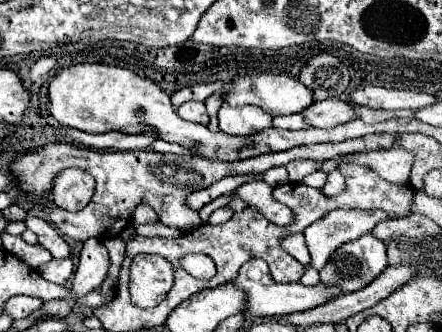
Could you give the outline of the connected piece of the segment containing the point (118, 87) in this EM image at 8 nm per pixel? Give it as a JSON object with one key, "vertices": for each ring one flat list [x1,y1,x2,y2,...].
{"vertices":[[79,63,65,69,59,77,55,77,49,85,49,113,57,119,59,125,79,129,85,133,109,133,111,129,121,133,143,133,147,129,157,129,161,139,179,143,207,159,217,159,217,161,241,161,271,151,287,151,305,145,347,141,353,137,375,133,373,125,367,125,359,119,349,121,345,125,341,123,339,127,330,129,307,127,292,131,269,127,249,137,235,137,223,131,211,133,203,125,183,121,175,113,169,95,165,95,159,89,159,85,153,83,151,79,139,77,129,69,105,63]]}

